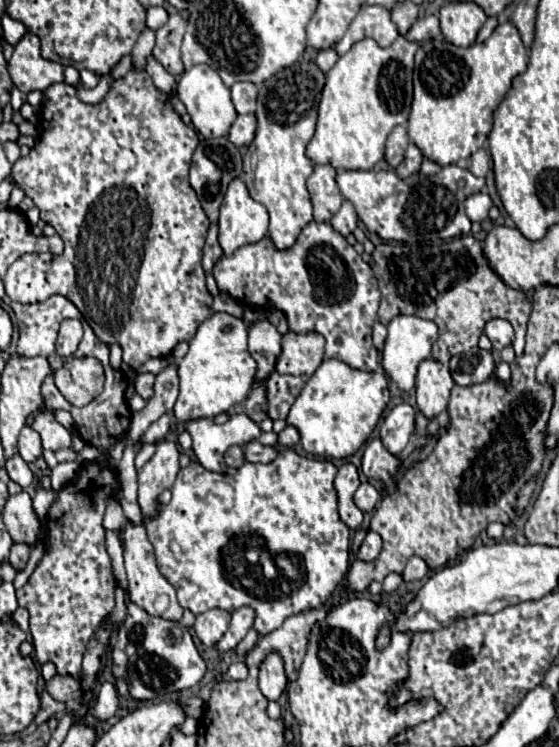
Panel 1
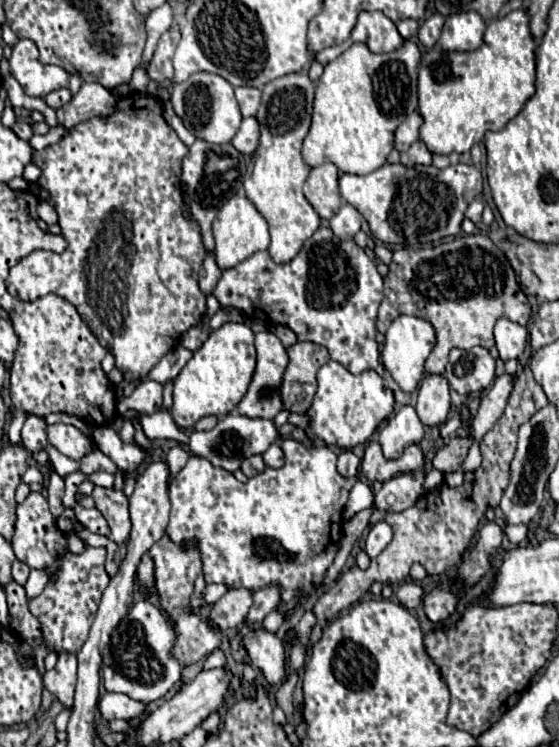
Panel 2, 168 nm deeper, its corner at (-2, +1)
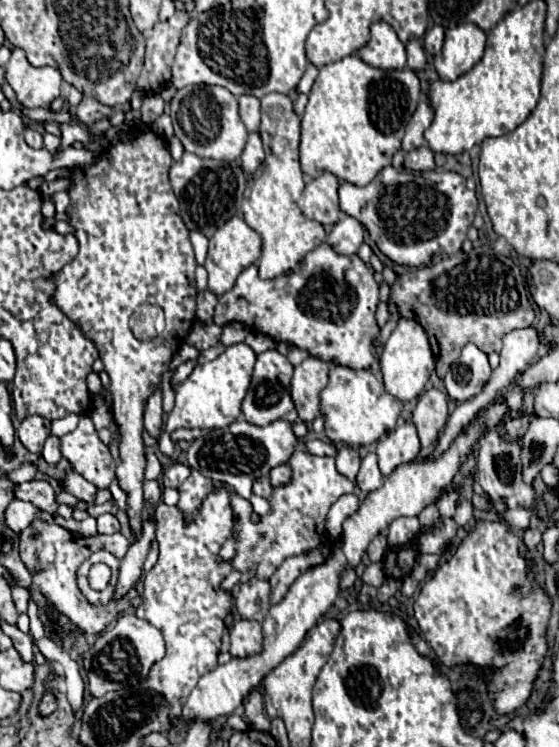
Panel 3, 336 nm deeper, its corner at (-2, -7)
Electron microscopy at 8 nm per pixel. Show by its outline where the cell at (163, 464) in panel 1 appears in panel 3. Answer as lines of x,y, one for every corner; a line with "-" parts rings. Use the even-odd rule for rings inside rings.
144,521
144,527
142,527
142,537
130,545
126,557
122,559
122,565
120,565
120,577
118,577
118,585
116,585
116,593
114,597
122,597
130,587
134,587
140,579
140,573
142,573
142,563
148,555
148,547
150,547
150,541
154,539
154,521

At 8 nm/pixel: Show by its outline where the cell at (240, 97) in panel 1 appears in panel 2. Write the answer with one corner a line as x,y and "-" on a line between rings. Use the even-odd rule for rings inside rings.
236,87
236,99
242,111
242,117
254,117
260,105
260,89
256,87

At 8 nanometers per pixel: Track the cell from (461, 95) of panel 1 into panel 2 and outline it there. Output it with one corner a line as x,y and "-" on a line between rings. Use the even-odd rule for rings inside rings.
524,9
490,21
484,33
484,43
474,51
444,51
440,45
434,45
422,57
418,71
418,111
424,119
420,139
428,145
430,153
438,155
470,151
472,145
484,139
486,131
500,131
512,117
518,115
524,103
534,95
534,79
534,41

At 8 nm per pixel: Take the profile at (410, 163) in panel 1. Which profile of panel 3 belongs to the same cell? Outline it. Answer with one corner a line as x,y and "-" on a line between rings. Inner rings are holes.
422,145
420,149
412,149
406,153
404,159
404,167
412,169
412,171
426,171
426,169
434,169
434,155
432,149
428,145

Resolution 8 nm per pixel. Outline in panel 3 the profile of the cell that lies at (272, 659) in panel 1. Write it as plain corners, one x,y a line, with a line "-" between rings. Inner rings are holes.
238,619
230,629
230,655
248,657
262,649
262,629
258,621

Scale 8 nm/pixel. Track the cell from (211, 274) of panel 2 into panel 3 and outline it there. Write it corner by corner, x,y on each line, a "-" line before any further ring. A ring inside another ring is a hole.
204,291
204,293
198,293
198,299
196,299
196,317
200,323
212,323
212,315
214,315
214,307
216,307
216,301
218,297
210,291

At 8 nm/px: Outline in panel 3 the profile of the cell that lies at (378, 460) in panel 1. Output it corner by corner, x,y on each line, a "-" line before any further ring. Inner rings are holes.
368,453
364,459
362,459
362,465
360,465
360,471
356,475
356,483
358,487
364,491
364,493
370,493
374,489
378,489
382,483
384,483
384,477
378,469
378,463
376,463
376,453

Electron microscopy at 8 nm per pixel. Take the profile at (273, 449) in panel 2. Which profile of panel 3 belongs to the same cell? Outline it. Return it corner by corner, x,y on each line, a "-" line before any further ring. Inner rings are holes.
280,465
280,467
274,467
274,469
270,471
270,481
272,481
274,487
286,485
290,479
292,479
292,469
290,469
290,465

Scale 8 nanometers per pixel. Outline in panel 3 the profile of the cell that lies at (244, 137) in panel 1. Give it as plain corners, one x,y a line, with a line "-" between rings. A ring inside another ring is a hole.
250,133
240,161
242,161
242,169
248,171
248,173
254,173
262,165
264,149
262,149
262,141
260,141
258,133

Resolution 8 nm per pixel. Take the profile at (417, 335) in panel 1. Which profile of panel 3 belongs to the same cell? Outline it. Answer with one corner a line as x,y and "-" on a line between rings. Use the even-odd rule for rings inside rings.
414,319
398,321
398,327
384,343
384,349
380,355
380,369
384,377
384,389
398,401
412,401
422,393
422,389
430,379
430,373
434,371
434,355
428,343
428,335
424,333
418,321

